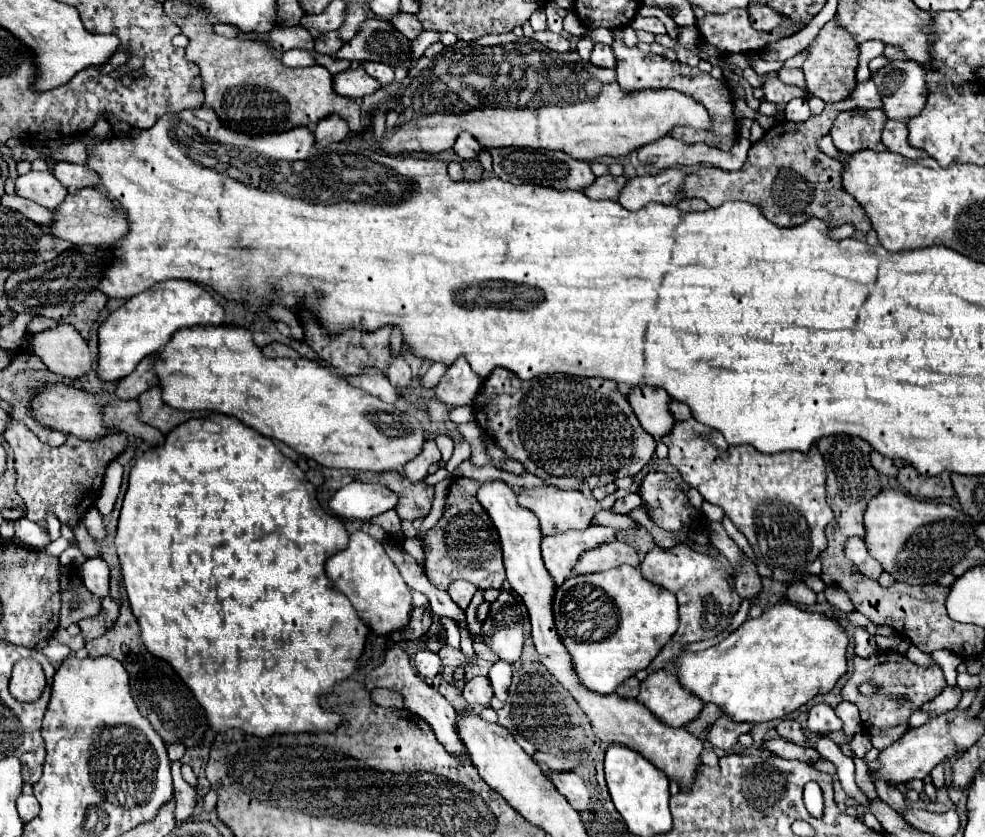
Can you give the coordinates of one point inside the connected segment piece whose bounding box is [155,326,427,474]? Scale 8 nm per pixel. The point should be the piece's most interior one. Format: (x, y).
(218, 368)

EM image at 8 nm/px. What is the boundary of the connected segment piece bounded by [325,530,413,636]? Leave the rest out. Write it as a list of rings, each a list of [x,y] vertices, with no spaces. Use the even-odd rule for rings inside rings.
[[[355,530],[349,536],[347,548],[327,558],[325,570],[337,590],[341,590],[349,598],[359,616],[367,622],[371,632],[387,636],[395,630],[403,630],[409,624],[413,608],[411,590],[399,574],[395,562],[387,556],[383,544],[377,542],[373,536],[365,534],[363,530]]]

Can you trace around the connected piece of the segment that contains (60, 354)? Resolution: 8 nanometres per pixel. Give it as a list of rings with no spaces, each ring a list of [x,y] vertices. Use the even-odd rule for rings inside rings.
[[[59,324],[47,332],[31,338],[27,336],[23,346],[31,348],[43,360],[43,364],[59,376],[81,378],[93,370],[87,342],[71,324]]]

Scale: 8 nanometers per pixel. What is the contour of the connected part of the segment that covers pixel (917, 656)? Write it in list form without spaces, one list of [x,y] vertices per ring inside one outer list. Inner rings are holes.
[[[913,644],[909,645],[905,656],[918,666],[930,666],[931,664],[934,664],[933,660],[931,660],[931,657],[928,654],[922,652]]]

